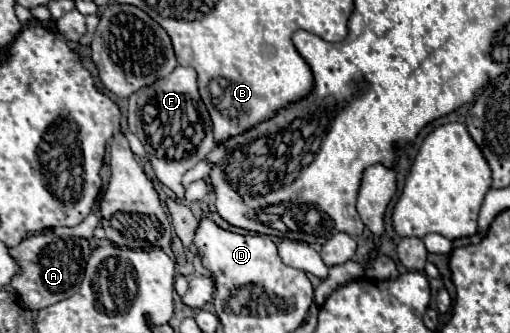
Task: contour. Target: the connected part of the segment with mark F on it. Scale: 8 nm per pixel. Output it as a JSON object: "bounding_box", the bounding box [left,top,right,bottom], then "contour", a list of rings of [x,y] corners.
{"bounding_box":[128,65,216,199],"contour":[[[178,65],[168,77],[158,79],[152,87],[144,87],[136,97],[128,99],[128,127],[142,141],[156,177],[170,187],[178,199],[184,199],[184,173],[202,161],[216,145],[210,115],[198,93],[196,71]]]}

